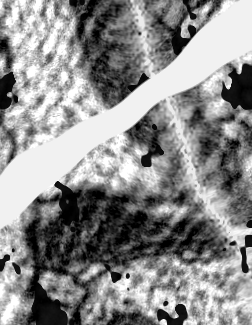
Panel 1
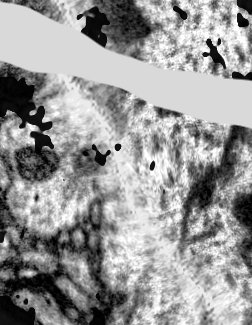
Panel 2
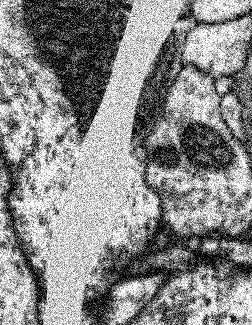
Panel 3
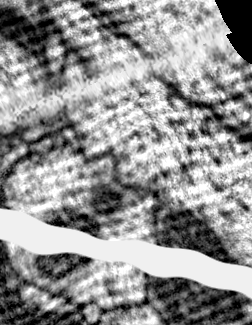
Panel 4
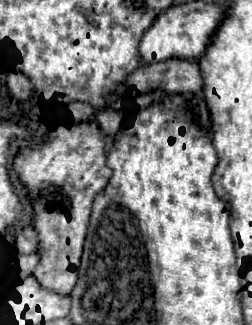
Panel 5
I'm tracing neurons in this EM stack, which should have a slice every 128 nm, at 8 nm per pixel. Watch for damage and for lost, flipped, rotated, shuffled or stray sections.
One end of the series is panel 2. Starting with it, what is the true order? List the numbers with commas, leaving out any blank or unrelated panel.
2, 4, 3, 5, 1

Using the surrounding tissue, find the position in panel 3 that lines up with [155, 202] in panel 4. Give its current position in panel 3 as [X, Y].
[137, 135]

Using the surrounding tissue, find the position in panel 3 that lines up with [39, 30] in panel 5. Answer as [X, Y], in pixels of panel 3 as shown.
[234, 309]

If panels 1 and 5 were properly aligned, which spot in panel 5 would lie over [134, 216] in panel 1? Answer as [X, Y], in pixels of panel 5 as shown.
[140, 139]

